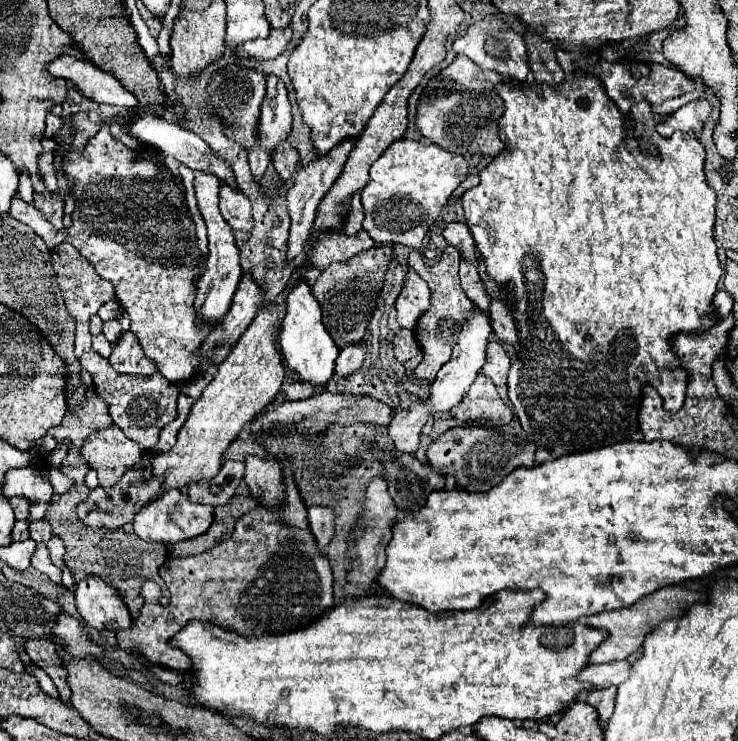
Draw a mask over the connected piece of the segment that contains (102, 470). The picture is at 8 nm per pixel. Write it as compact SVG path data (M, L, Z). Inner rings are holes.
M117 425L89 435L79 449L85 465L97 471L101 487L117 485L119 477L139 463L141 453L143 449L135 441L129 441Z

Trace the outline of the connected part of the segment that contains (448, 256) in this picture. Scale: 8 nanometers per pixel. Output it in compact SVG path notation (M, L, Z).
M447 247L441 255L441 259L433 265L427 265L421 257L419 251L411 251L409 255L409 267L415 269L415 273L429 285L431 289L431 307L419 317L417 325L415 325L415 337L421 345L423 351L423 361L415 367L413 377L433 383L437 371L451 359L451 349L457 341L455 333L459 331L459 325L463 325L465 317L467 317L467 309L471 309L471 301L467 299L467 295L463 293L463 289L459 287L459 251L455 247Z

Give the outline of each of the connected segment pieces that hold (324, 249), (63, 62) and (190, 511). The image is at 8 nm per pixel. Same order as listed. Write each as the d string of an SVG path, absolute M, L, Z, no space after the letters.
M359 231L357 235L349 237L345 233L321 233L315 243L311 243L307 251L307 263L315 269L327 269L333 261L347 261L361 251L367 251L375 245L375 241L365 233Z
M59 55L47 65L47 73L75 85L87 99L95 103L109 103L125 109L137 105L133 93L123 89L111 73L97 69L89 61L75 59L73 55Z
M171 489L171 493L165 493L159 501L151 501L145 505L133 519L135 533L143 541L155 541L155 543L179 543L185 539L193 539L197 535L203 535L213 523L213 509L209 505L195 505L189 501L187 493L179 493L179 489Z

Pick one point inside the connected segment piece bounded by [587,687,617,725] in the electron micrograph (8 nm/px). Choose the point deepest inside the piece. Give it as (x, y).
(603, 701)

